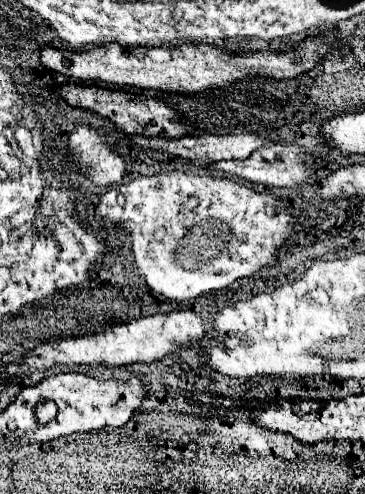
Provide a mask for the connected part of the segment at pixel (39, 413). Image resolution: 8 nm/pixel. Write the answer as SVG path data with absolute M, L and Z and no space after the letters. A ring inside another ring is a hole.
M41 400L41 402L37 404L35 416L37 416L37 422L39 422L39 424L49 424L49 422L57 416L57 406L55 406L51 400Z

